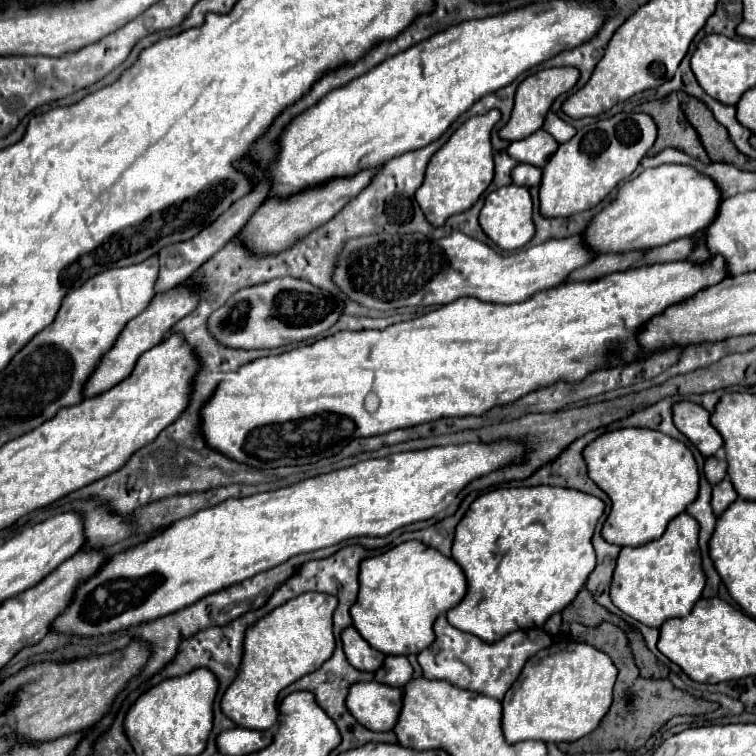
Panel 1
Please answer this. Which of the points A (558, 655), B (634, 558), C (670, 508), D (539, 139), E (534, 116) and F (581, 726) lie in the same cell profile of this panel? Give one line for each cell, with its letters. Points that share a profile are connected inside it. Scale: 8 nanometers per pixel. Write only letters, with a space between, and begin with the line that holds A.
A F
B
C
D
E

